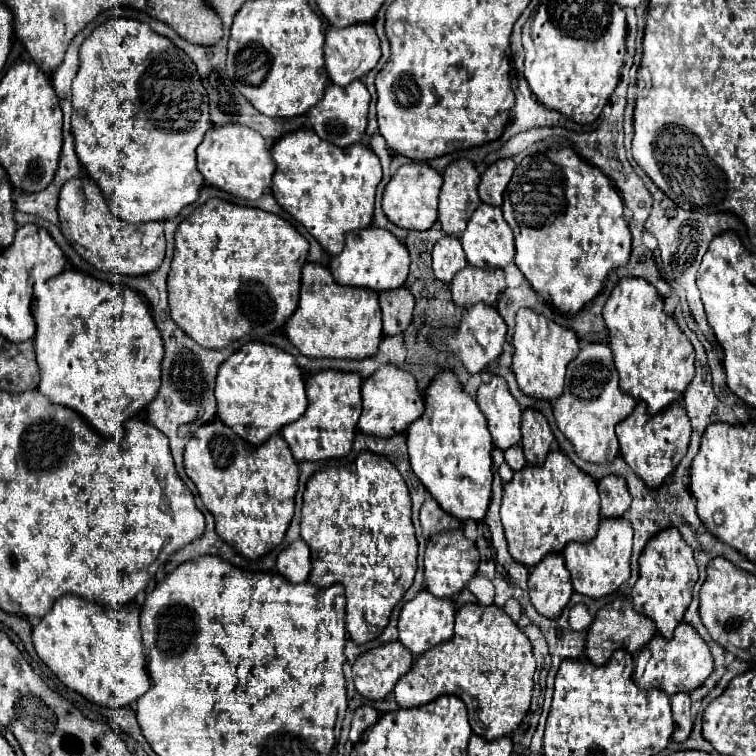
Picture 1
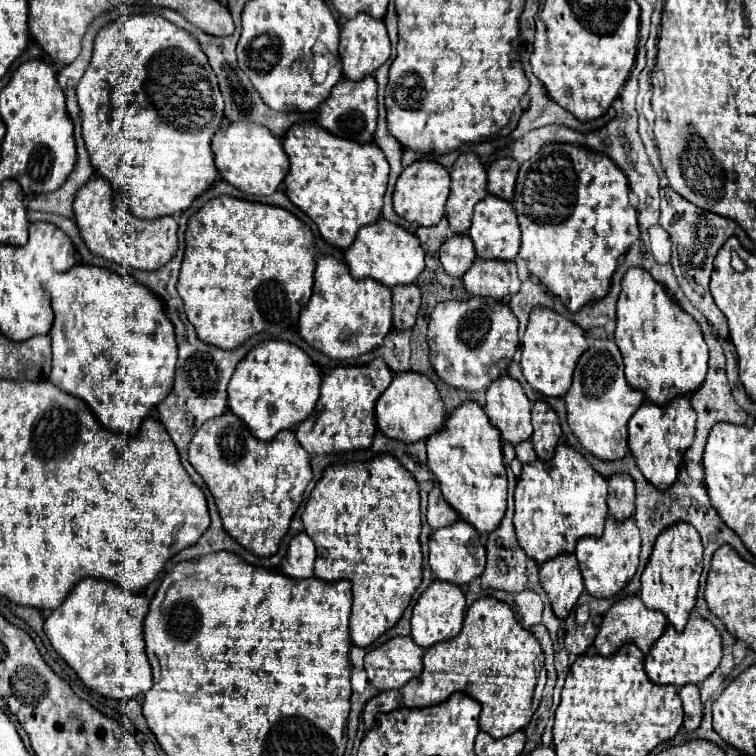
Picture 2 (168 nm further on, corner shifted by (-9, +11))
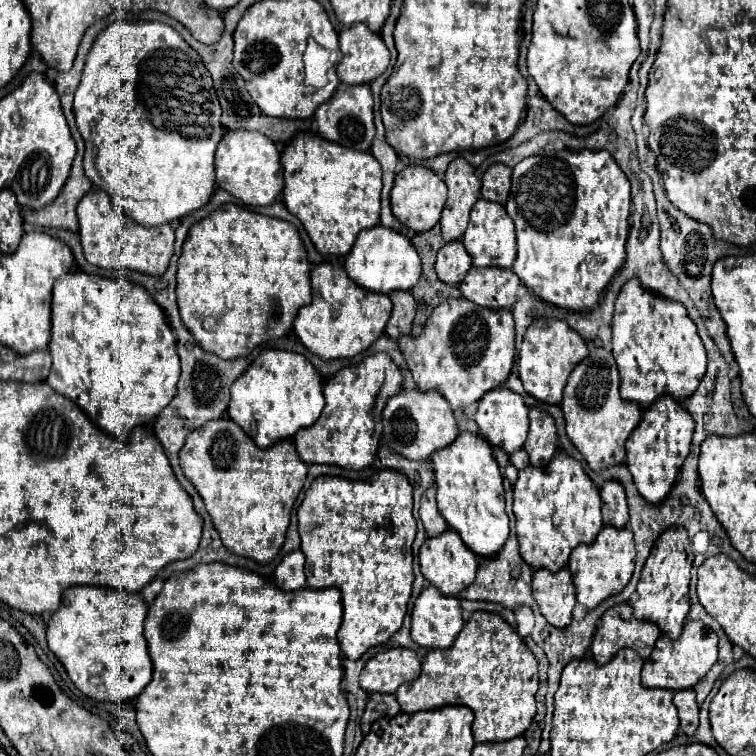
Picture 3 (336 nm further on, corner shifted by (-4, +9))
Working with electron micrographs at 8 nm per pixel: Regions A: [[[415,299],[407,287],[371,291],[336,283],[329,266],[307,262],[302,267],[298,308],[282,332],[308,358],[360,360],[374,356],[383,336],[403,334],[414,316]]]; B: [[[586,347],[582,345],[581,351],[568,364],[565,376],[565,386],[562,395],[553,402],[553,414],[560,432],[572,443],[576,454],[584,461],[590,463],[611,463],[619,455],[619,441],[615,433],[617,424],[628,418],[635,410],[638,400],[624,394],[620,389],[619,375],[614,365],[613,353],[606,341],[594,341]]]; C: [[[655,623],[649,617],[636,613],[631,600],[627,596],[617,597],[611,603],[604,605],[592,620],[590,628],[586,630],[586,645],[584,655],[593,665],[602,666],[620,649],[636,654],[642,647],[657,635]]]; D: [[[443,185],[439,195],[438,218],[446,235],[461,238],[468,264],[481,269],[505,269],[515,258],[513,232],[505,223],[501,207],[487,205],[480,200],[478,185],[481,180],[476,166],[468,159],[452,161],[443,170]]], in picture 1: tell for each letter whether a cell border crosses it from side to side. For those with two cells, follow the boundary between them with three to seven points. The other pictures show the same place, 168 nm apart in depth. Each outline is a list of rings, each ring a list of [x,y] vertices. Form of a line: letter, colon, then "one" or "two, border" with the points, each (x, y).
A: two, border (378, 292), (380, 314), (383, 335)
B: one
C: one
D: two, border (482, 201), (471, 213), (461, 237)

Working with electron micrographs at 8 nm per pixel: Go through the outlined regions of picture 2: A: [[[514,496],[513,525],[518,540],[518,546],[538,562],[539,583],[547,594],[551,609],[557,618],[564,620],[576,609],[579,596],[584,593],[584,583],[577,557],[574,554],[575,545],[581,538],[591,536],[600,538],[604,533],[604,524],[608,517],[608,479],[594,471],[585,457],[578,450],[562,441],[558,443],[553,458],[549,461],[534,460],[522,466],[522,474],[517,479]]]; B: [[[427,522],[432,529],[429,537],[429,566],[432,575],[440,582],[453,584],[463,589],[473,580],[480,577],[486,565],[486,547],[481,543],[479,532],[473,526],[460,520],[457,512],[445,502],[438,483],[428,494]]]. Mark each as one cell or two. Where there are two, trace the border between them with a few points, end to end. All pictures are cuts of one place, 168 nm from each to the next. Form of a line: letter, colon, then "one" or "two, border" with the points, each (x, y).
A: two, border (573, 553), (561, 552), (551, 559), (545, 560), (540, 565)
B: two, border (459, 520), (445, 525), (432, 531)

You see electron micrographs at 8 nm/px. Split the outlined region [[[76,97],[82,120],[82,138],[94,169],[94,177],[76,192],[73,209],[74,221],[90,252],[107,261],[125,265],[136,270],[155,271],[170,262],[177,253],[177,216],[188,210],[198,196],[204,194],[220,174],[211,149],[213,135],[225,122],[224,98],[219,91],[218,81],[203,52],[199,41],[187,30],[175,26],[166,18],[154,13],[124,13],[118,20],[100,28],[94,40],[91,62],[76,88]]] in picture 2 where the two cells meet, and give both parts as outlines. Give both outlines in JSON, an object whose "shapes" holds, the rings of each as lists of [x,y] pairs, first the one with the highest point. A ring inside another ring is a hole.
{"shapes":[[[[150,12],[144,14],[124,13],[118,20],[100,28],[100,32],[96,34],[94,40],[91,62],[76,88],[76,97],[82,120],[82,138],[89,153],[94,173],[109,181],[116,200],[128,207],[128,210],[137,218],[154,220],[163,216],[179,216],[194,204],[198,196],[204,194],[214,182],[218,181],[220,174],[214,162],[211,144],[216,130],[225,122],[224,98],[219,91],[217,78],[199,41],[184,28],[175,26],[166,18]]],[[[99,175],[76,192],[74,221],[90,252],[107,261],[136,270],[155,271],[170,262],[177,253],[177,216],[163,216],[154,220],[137,218],[128,207],[115,198],[108,180]]]]}

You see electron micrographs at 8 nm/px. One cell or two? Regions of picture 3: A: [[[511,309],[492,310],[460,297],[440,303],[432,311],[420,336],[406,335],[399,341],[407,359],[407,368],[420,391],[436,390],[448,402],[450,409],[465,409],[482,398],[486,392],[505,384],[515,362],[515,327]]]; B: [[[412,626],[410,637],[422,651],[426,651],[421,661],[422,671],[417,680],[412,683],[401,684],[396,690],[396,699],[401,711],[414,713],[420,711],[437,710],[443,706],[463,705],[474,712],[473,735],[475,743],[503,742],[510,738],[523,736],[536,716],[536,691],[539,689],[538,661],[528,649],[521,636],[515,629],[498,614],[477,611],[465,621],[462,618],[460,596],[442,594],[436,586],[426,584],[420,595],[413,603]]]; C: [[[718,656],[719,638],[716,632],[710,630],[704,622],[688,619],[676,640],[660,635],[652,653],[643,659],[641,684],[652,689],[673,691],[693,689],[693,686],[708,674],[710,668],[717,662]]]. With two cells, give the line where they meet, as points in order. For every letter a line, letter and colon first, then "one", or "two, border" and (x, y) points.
A: one
B: two, border (465, 621), (455, 640), (447, 648), (425, 650)
C: one

